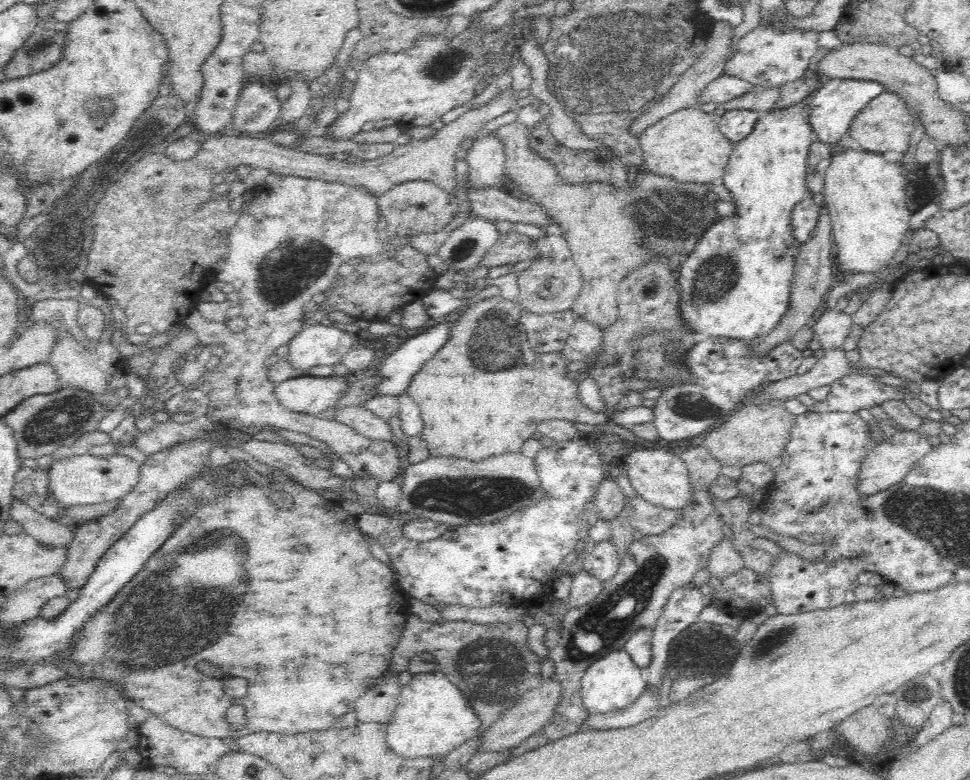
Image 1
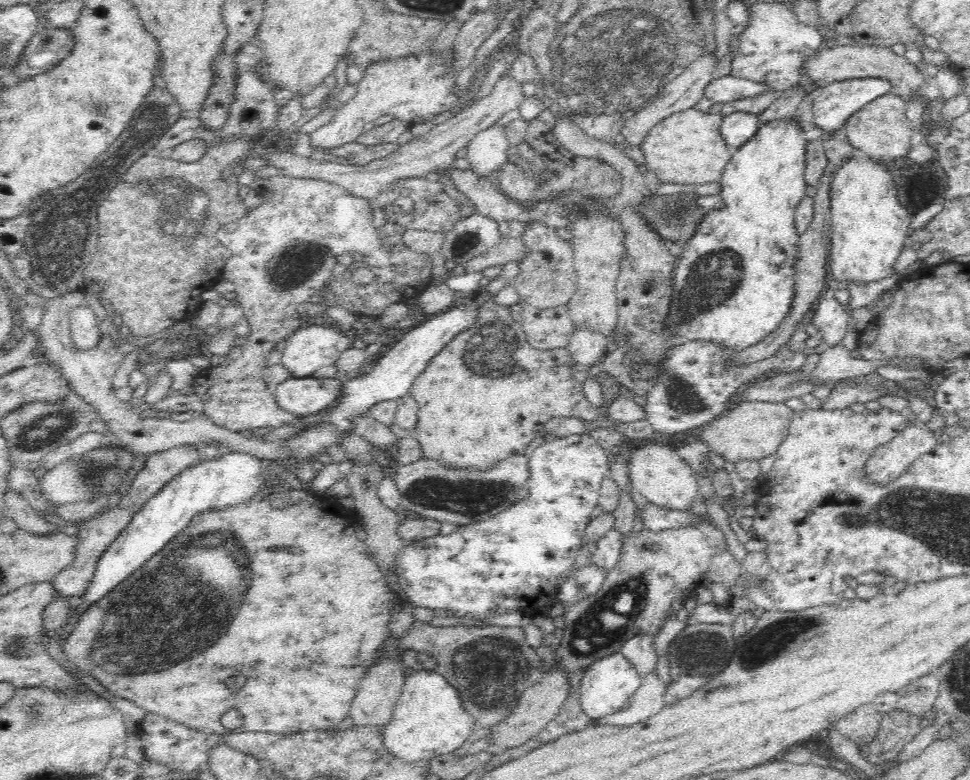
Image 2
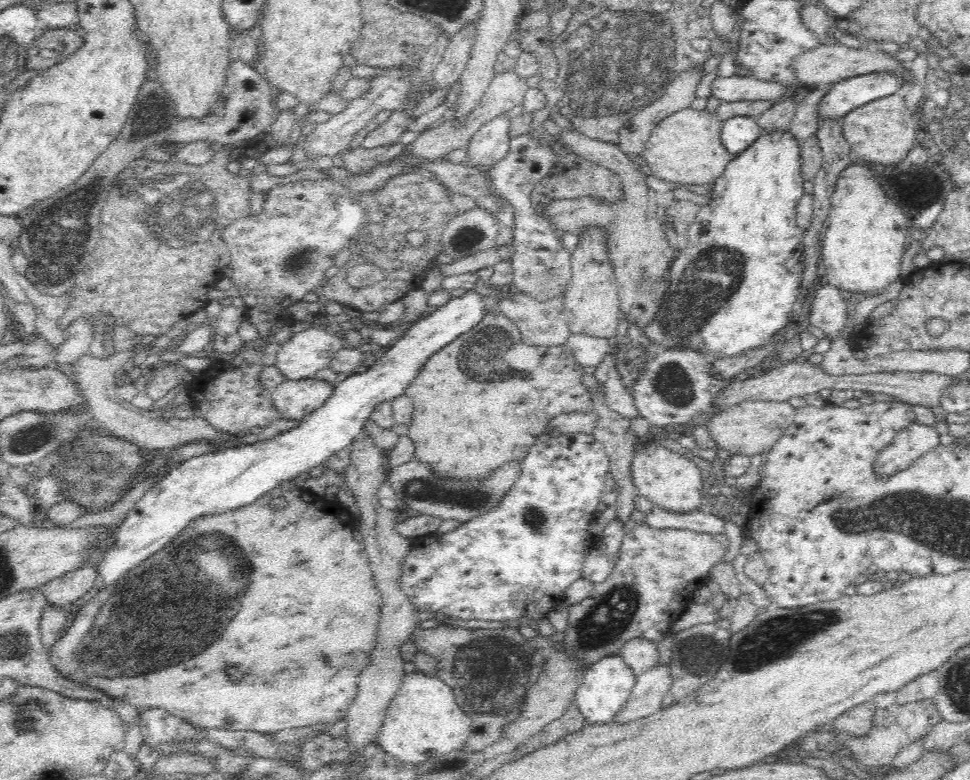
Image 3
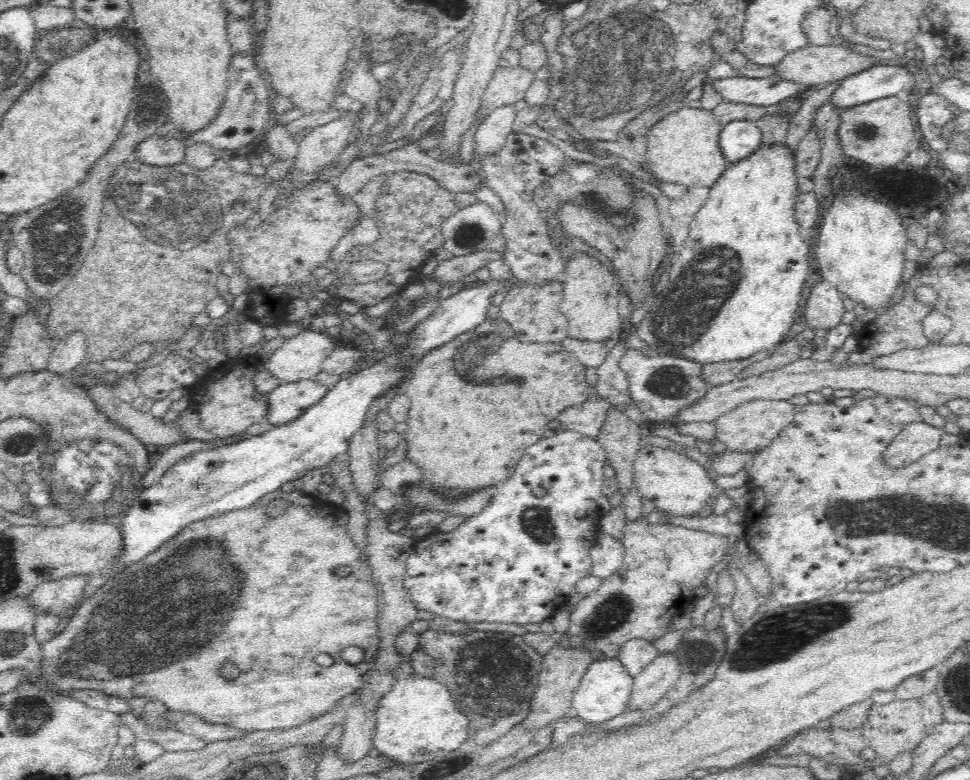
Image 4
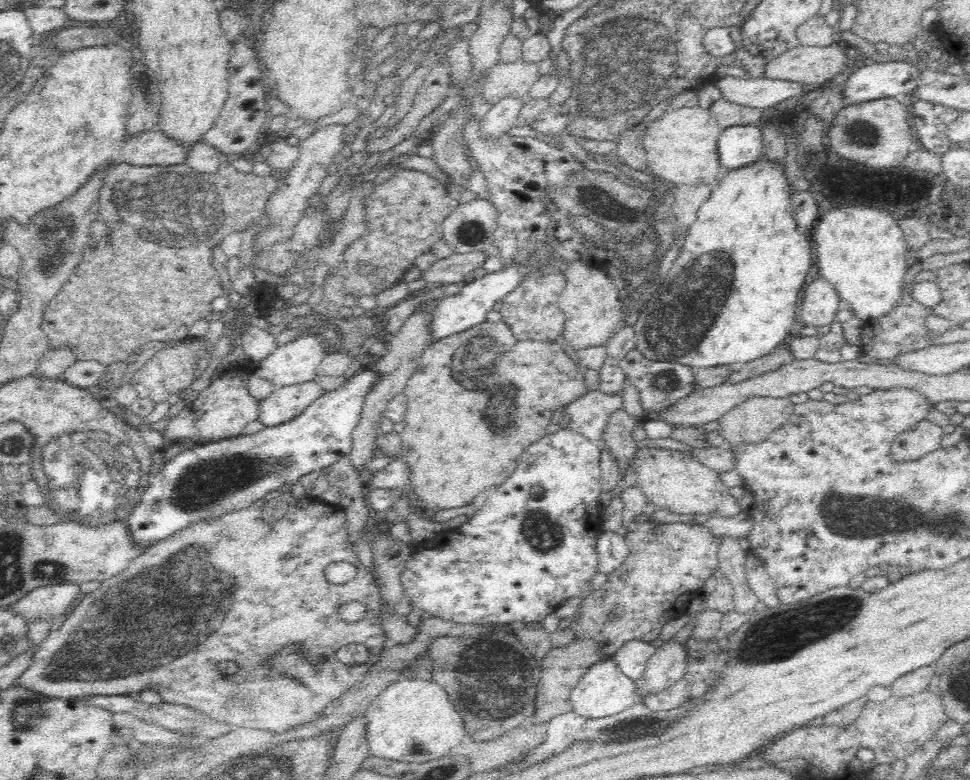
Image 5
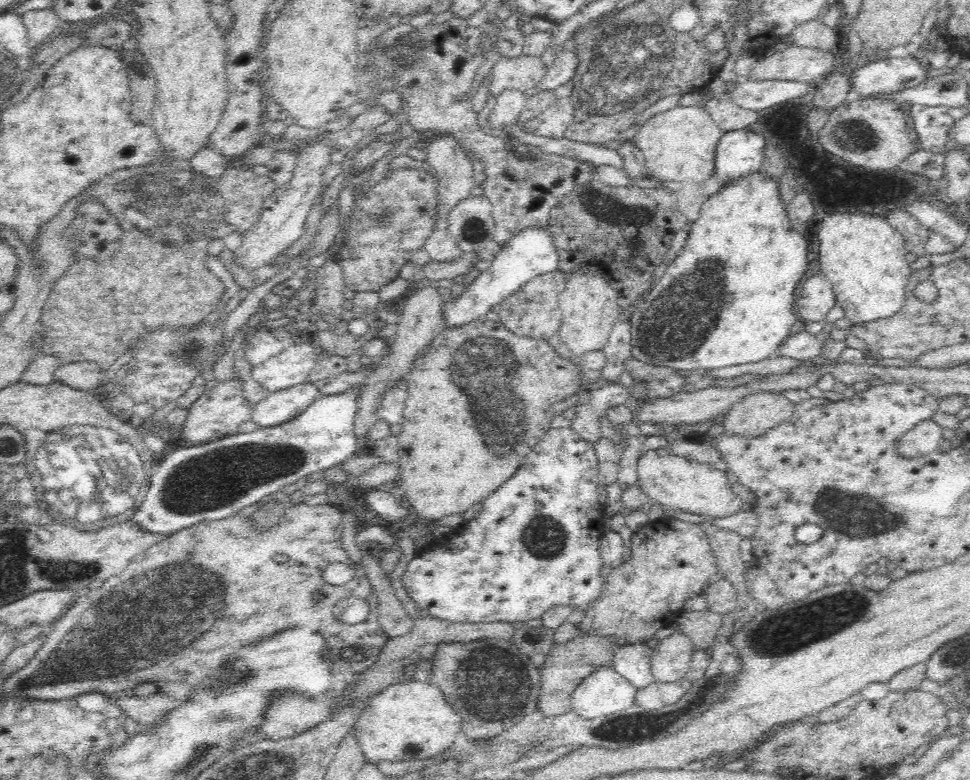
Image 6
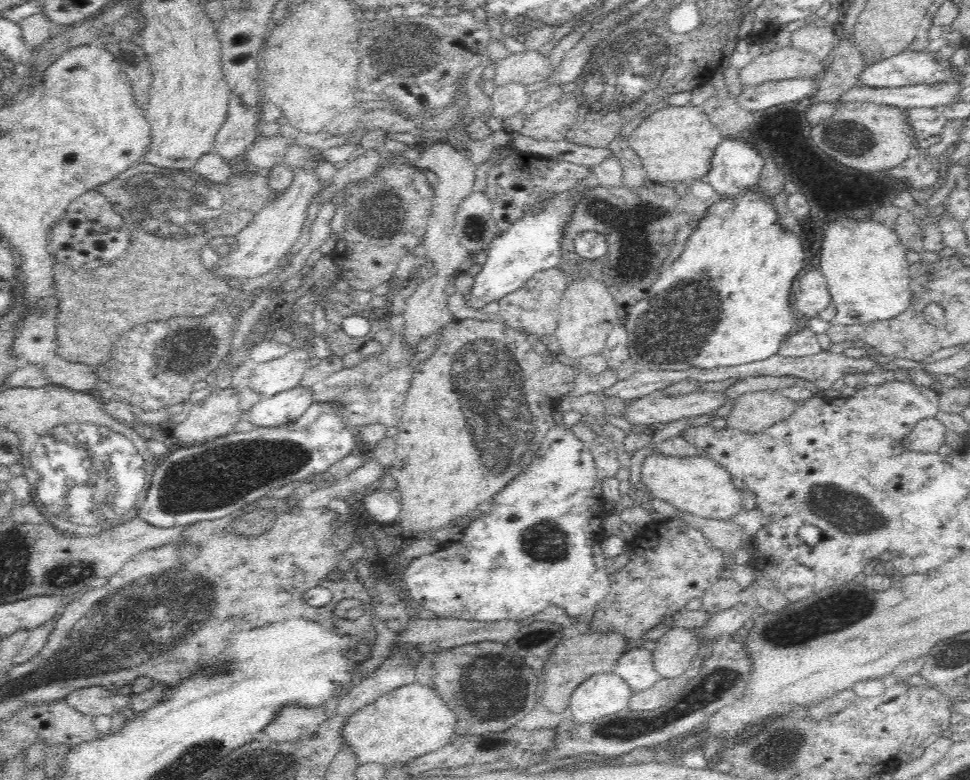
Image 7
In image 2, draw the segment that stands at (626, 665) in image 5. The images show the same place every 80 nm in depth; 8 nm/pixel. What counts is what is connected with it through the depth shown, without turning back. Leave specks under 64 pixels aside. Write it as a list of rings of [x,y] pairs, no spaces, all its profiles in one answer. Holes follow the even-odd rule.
[[[638,634],[621,646],[621,653],[637,668],[639,674],[648,673],[657,661],[653,642],[654,634]]]

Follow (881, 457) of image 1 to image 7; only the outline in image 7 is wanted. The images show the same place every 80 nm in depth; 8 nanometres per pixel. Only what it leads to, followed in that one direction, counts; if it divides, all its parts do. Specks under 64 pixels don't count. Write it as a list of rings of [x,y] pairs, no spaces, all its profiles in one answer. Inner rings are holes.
[[[935,416],[918,421],[902,445],[913,452],[938,453],[945,450],[945,426]]]

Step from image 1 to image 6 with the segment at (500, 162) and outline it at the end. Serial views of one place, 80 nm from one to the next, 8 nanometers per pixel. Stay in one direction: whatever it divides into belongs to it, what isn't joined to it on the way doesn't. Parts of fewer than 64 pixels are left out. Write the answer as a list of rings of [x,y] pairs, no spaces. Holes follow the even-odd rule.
[[[503,90],[496,97],[496,104],[488,116],[490,128],[500,130],[517,123],[526,101],[527,95],[520,90]]]

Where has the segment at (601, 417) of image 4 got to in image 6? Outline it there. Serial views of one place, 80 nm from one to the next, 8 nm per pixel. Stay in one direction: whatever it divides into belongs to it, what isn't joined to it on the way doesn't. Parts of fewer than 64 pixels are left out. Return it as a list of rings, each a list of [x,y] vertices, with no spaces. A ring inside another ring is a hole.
[[[635,382],[632,388],[618,383],[580,394],[571,428],[584,440],[596,442],[602,436],[600,417],[606,415],[610,408],[625,405],[630,398],[644,399],[648,388],[647,382]]]

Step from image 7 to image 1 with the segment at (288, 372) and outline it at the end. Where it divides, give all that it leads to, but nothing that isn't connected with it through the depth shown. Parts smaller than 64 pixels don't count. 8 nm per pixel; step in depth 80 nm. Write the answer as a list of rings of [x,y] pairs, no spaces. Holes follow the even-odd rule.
[[[325,321],[316,325],[306,322],[303,330],[288,342],[288,353],[284,358],[306,375],[313,367],[341,363],[350,348],[352,336],[340,325]]]

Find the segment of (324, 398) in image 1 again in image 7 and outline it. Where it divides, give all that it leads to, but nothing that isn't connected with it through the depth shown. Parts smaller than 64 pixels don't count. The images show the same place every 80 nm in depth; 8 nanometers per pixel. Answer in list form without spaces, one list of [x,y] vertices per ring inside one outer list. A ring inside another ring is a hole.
[[[298,386],[277,396],[264,397],[246,412],[246,420],[260,428],[284,426],[298,420],[308,410],[314,403],[313,396],[313,388]]]

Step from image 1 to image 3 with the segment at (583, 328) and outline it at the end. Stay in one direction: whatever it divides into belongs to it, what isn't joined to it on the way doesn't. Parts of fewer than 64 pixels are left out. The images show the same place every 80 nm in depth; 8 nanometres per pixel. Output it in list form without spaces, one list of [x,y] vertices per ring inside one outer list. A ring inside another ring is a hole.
[[[571,335],[566,340],[580,367],[598,367],[612,352],[610,340],[586,335]]]

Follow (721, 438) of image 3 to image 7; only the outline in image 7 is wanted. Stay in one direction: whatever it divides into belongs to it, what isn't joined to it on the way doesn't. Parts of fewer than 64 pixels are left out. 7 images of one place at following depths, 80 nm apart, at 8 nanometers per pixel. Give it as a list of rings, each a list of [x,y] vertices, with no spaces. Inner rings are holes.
[[[778,390],[742,394],[735,399],[734,408],[726,417],[726,426],[759,433],[792,416],[796,404],[797,402],[786,398]]]

